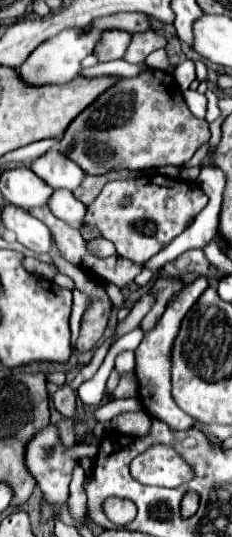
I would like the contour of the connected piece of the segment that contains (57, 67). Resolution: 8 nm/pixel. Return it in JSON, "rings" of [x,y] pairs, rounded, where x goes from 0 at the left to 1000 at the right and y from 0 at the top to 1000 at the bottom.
{"rings":[[[284,54],[259,65],[190,76],[181,84],[164,84],[138,102],[86,121],[69,125],[69,132],[86,136],[86,143],[129,155],[129,158],[198,158],[198,155],[293,155],[310,143],[328,143],[328,136],[345,132],[345,114],[397,99],[414,76],[431,69],[431,58],[414,54]]]}

